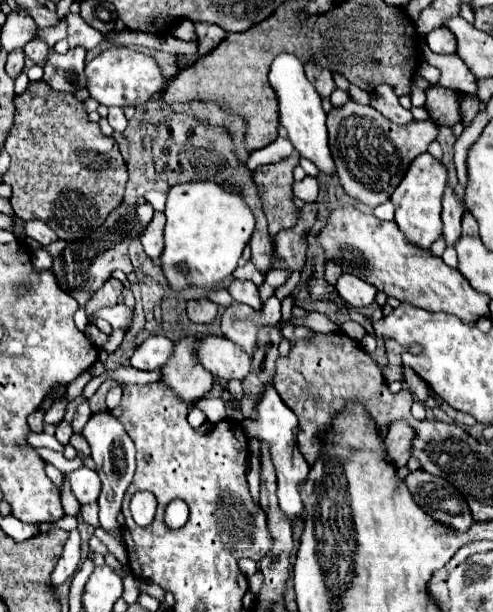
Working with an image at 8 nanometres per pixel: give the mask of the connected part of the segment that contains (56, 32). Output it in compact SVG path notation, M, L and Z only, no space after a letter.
M60 21L60 25L56 25L56 27L52 27L52 29L40 29L40 31L38 31L38 37L44 37L46 43L52 47L56 41L60 41L60 39L66 37L64 21Z

